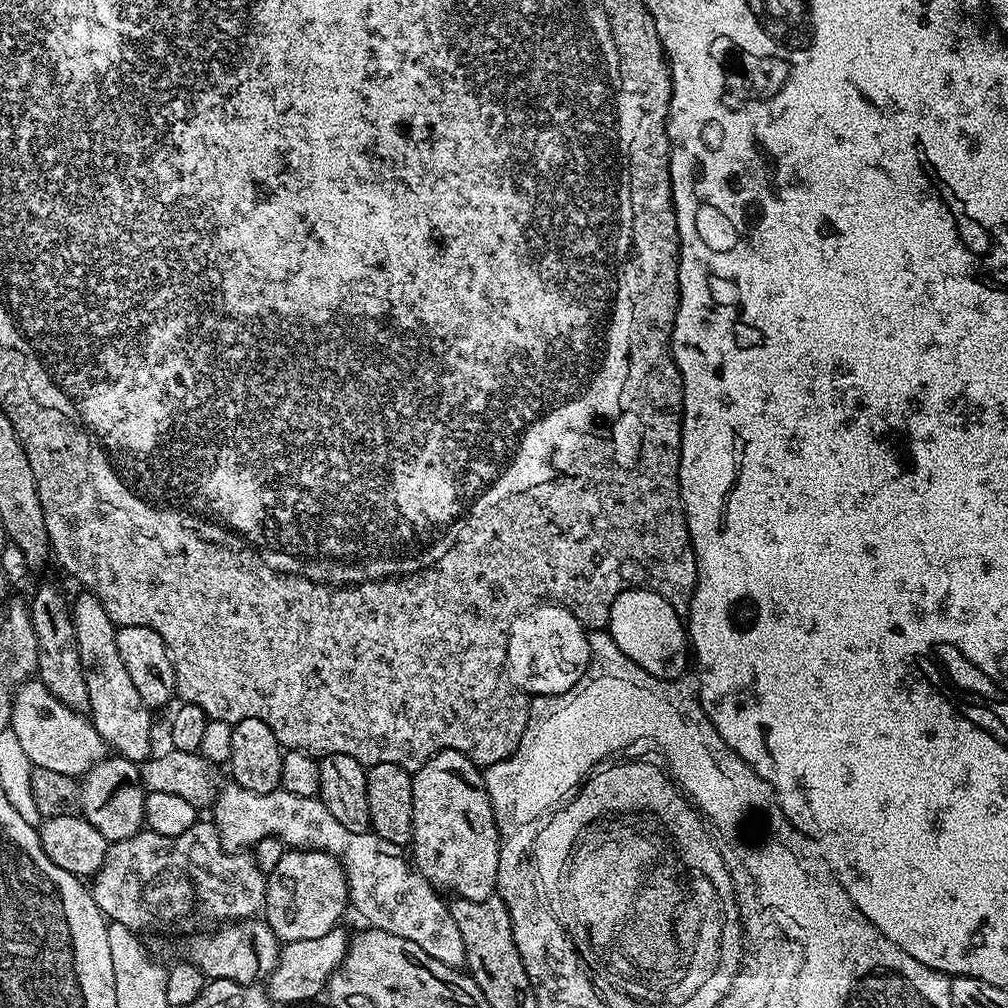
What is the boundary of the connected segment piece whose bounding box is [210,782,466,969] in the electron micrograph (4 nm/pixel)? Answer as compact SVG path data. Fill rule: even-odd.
M235 782L225 783L221 787L216 795L216 803L210 809L210 815L212 815L211 823L215 824L220 832L222 846L229 850L248 850L262 838L279 836L282 843L289 849L330 854L344 867L348 883L348 899L354 912L356 908L357 914L365 920L363 922L365 925L386 930L390 934L398 934L398 938L406 938L414 942L414 946L426 950L430 958L438 958L438 962L446 966L459 969L465 967L466 946L462 946L462 930L458 930L448 904L446 900L443 900L445 897L433 888L432 883L414 867L401 845L386 842L386 838L377 836L371 830L355 832L342 826L342 822L338 822L338 818L334 818L334 814L330 814L328 807L317 797L299 796L283 790L270 794L254 794L254 790L240 788Z

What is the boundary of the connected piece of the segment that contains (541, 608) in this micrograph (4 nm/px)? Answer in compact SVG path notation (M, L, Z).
M544 602L520 612L507 630L506 675L517 691L534 698L557 696L572 689L584 676L592 658L583 621L565 605Z

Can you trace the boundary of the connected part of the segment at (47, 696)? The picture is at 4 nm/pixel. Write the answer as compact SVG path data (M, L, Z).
M39 678L19 685L12 706L10 731L18 737L18 743L26 758L30 758L33 768L80 778L106 756L105 742L91 719L84 712L76 712L58 702Z

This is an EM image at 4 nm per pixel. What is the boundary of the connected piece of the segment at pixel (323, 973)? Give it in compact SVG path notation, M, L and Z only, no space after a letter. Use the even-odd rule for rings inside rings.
M337 926L330 934L322 938L306 938L302 942L290 942L280 949L276 969L266 981L266 991L277 1005L296 1004L299 1000L312 1000L323 993L328 986L328 979L336 973L344 956L348 952L349 933Z

